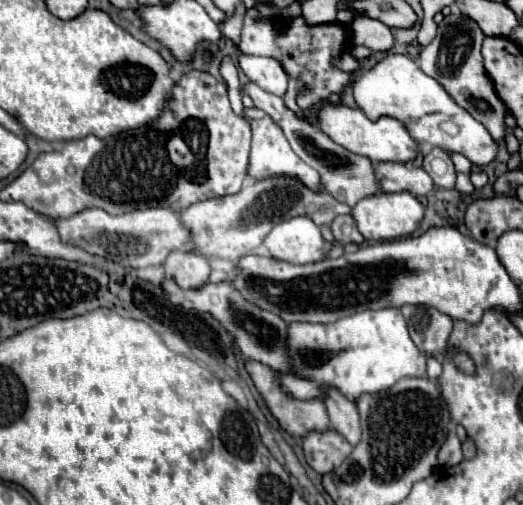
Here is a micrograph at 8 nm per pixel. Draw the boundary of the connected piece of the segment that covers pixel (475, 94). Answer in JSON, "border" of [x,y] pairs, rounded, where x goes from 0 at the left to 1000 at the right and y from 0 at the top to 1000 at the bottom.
{"border":[[[872,32],[872,48],[868,48],[868,67],[837,67],[818,91],[811,91],[803,99],[803,139],[818,150],[826,150],[830,158],[837,158],[849,178],[860,186],[860,194],[883,210],[887,218],[895,218],[910,238],[918,238],[922,246],[933,250],[941,273],[956,277],[964,273],[964,226],[967,226],[967,210],[964,202],[952,194],[925,123],[922,123],[922,79],[925,67],[922,59],[910,51],[910,44],[887,36],[887,32]]]}

